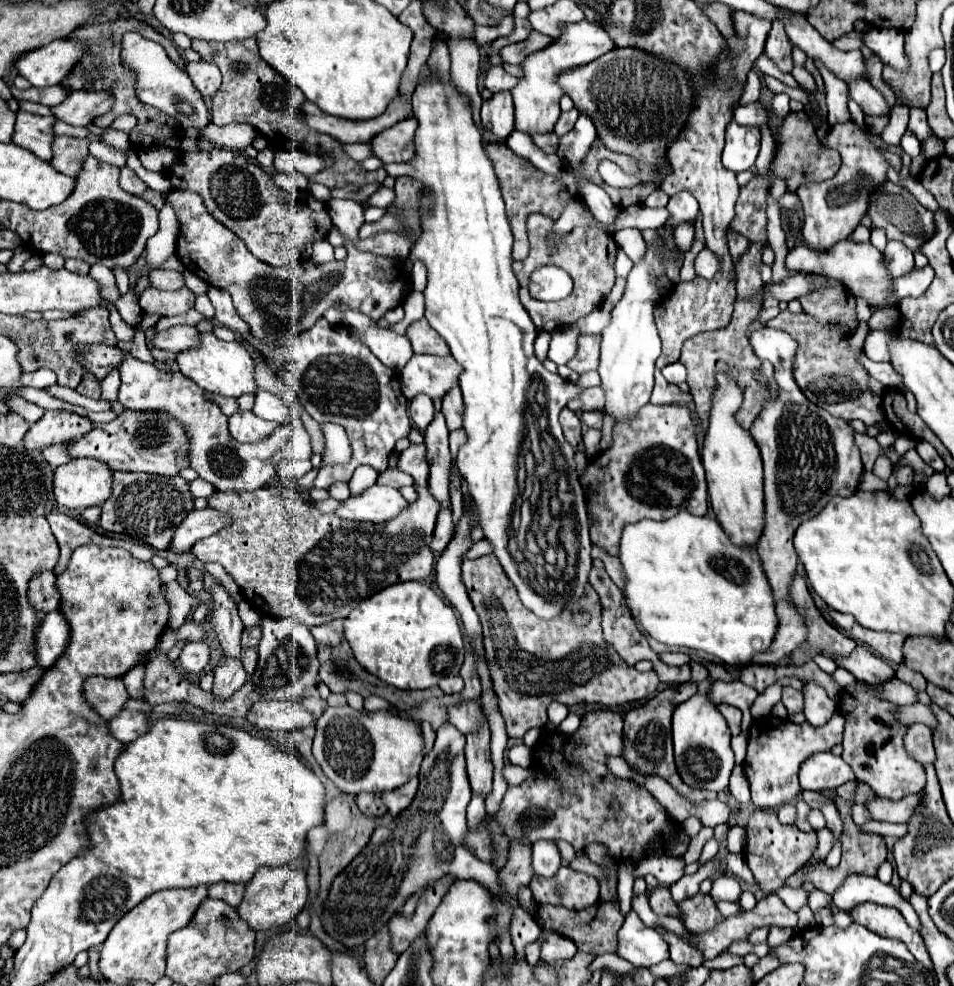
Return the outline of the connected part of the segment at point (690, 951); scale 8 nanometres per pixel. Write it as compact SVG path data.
M663 932L665 942L671 948L671 960L677 964L691 964L691 960L707 960L695 946L691 946L687 940L681 940L673 932Z

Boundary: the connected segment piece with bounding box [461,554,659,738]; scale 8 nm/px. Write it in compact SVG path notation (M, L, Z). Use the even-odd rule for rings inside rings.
M495 554L465 560L461 580L483 624L485 658L509 738L523 738L533 726L543 728L549 720L547 706L553 700L567 706L623 706L655 694L659 686L657 674L653 670L637 672L635 668L629 668L603 640L601 602L591 584L585 586L585 594L577 602L571 602L573 610L565 606L559 616L543 620L523 606L513 582L507 578ZM577 610L591 614L589 626L579 628L571 622L571 614Z

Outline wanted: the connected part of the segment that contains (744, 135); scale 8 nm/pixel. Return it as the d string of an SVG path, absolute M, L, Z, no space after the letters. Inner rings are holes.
M729 122L725 130L725 148L723 148L723 166L733 172L743 172L753 168L759 154L761 132L751 126L741 126Z

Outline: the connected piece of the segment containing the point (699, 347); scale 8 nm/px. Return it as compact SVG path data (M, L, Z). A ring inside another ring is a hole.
M755 242L751 244L751 248L739 258L737 262L737 302L735 302L735 312L733 312L733 320L729 326L717 330L717 332L705 332L705 334L697 334L693 338L689 338L683 346L681 352L681 362L687 368L687 384L689 384L689 392L695 400L695 412L701 420L701 426L705 430L707 426L707 418L709 418L709 406L711 406L711 392L715 386L715 374L717 372L729 372L739 386L743 386L745 392L745 400L741 410L737 412L737 420L741 426L751 428L753 420L757 418L757 414L761 412L761 406L767 398L775 398L775 380L773 380L773 366L769 362L759 360L751 346L749 346L749 338L745 334L747 326L757 320L757 314L761 310L761 300L751 300L751 298L759 298L761 288L763 288L763 280L759 274L759 264L763 264L761 260L761 252L763 252L763 244Z

